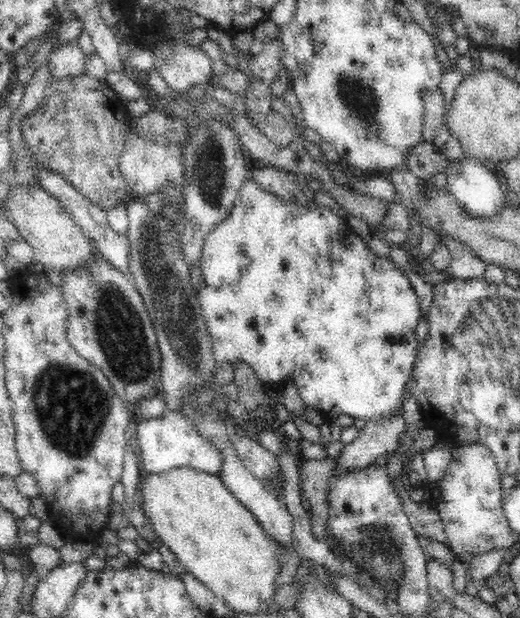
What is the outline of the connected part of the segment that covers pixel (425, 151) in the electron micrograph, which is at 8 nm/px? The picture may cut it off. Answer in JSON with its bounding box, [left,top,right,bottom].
[405,142,453,181]

